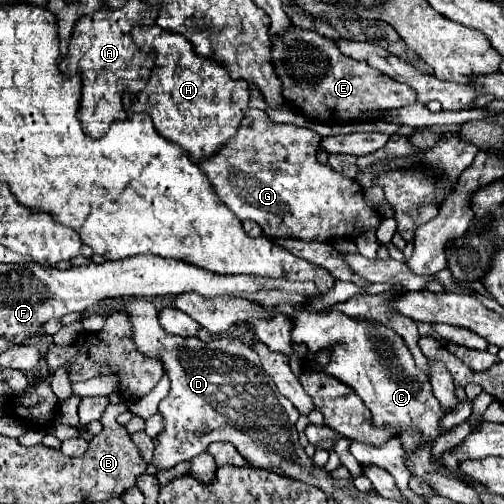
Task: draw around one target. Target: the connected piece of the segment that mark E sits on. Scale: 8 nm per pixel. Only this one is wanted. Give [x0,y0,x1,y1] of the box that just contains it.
[270,25,416,123]

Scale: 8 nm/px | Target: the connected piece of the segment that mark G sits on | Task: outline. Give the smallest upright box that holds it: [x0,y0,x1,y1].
[196,109,380,241]

